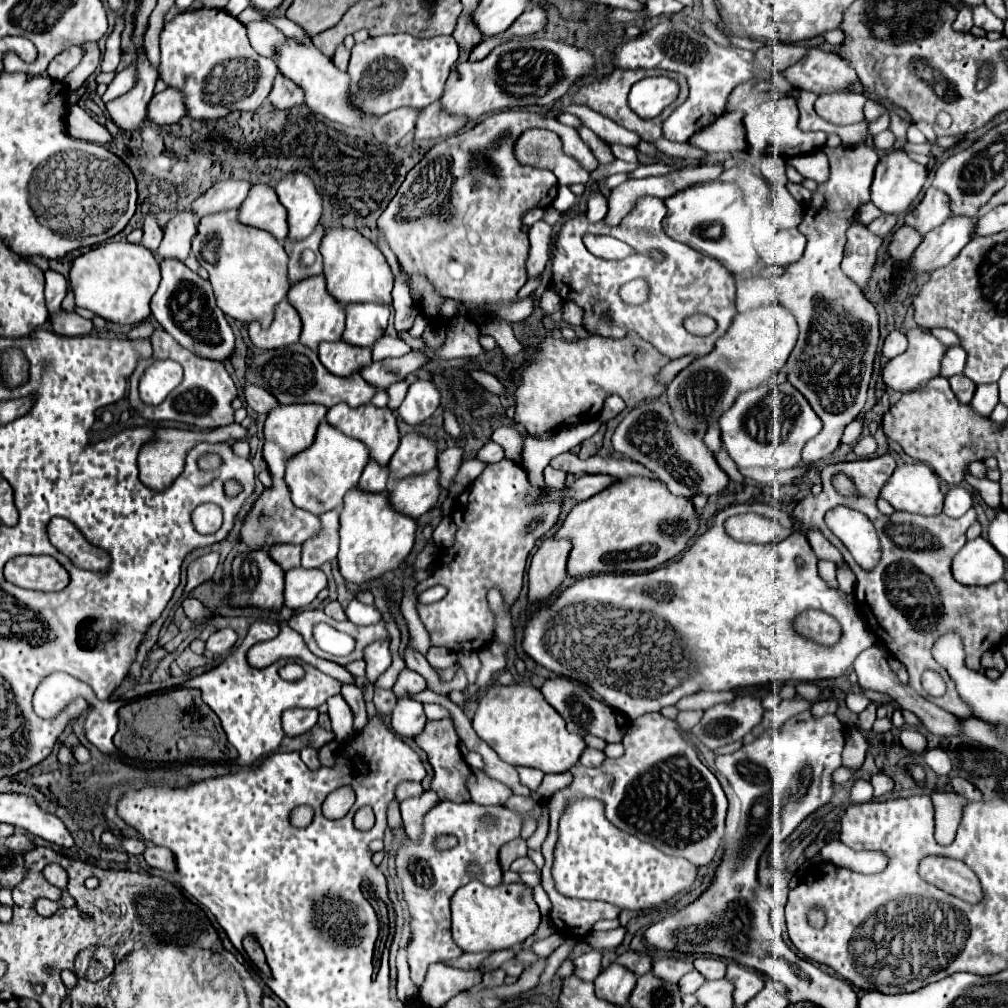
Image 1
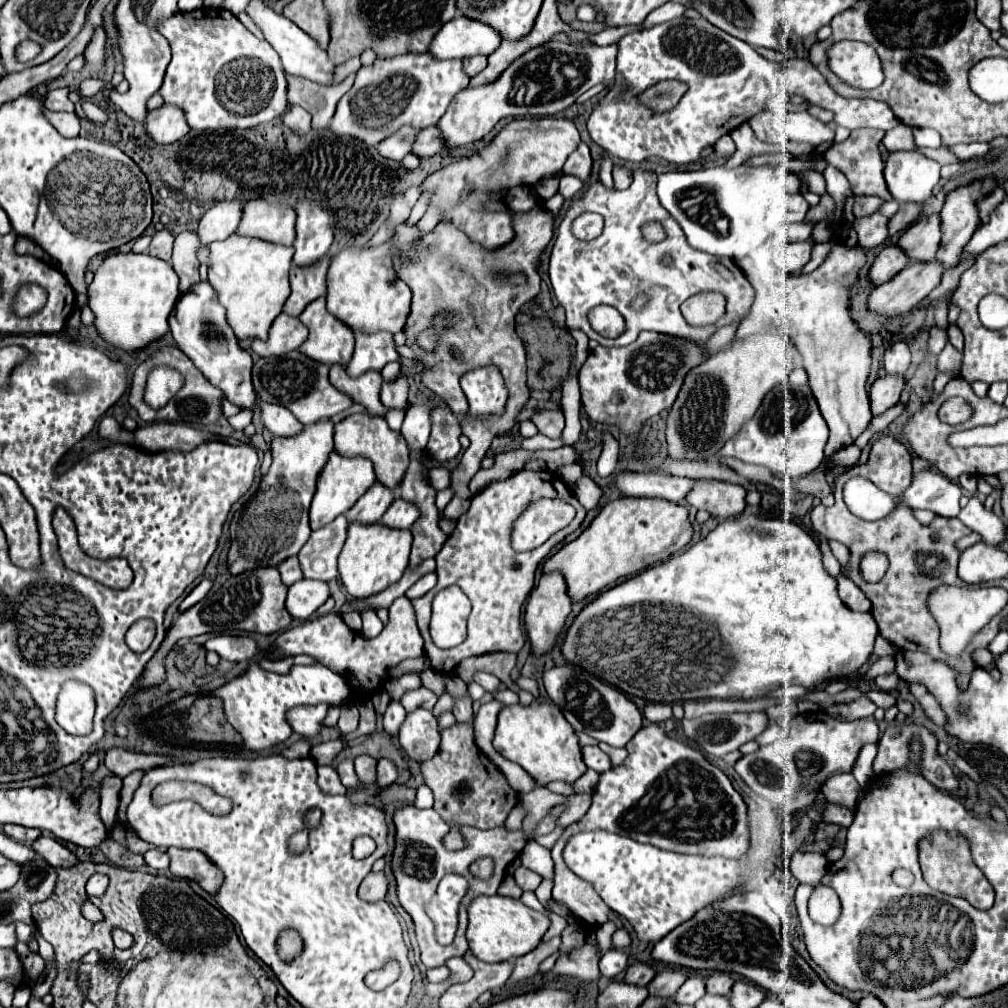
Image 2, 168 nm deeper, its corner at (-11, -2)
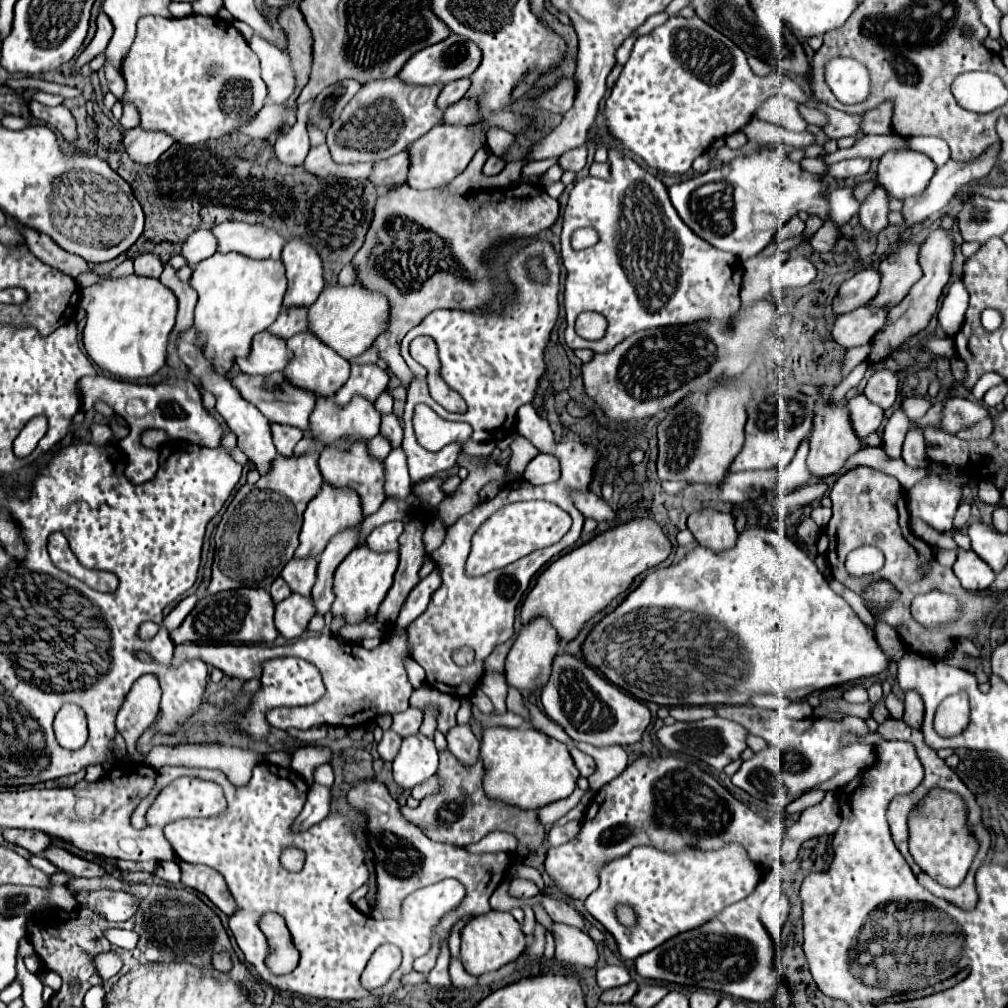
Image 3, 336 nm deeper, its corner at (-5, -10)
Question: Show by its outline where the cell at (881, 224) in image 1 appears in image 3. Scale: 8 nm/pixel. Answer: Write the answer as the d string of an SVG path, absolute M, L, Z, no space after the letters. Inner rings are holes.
M996 142L992 146L986 148L986 152L982 152L978 158L974 160L966 160L966 162L960 162L960 160L948 160L942 168L936 170L936 174L932 176L930 184L926 186L926 190L920 194L920 196L912 196L904 202L904 208L902 208L902 214L904 214L904 220L906 220L906 226L914 226L914 224L920 224L920 222L926 222L930 218L930 214L938 214L942 208L946 208L946 204L970 182L976 182L984 176L988 176L996 164L998 164L998 154L1000 154L1000 148L1002 148L1002 142Z

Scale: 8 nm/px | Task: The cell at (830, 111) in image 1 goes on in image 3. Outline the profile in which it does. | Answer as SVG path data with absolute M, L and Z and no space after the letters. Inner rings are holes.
M772 96L766 100L766 104L760 104L760 108L754 112L756 118L778 124L792 132L806 130L806 120L798 112L798 102L794 102L788 96Z

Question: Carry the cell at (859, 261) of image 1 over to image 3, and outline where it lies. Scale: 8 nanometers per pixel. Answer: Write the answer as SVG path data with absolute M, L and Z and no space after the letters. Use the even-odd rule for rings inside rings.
M876 182L874 190L866 196L866 202L860 208L860 222L870 232L880 232L888 226L888 198L890 194Z

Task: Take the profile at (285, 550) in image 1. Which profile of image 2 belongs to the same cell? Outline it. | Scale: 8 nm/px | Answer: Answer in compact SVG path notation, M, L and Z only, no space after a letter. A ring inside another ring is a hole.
M296 556L280 562L280 564L278 564L278 570L280 570L282 582L284 582L286 586L290 586L290 584L294 584L294 582L298 582L298 580L304 578L304 574L300 572L300 562L298 562Z

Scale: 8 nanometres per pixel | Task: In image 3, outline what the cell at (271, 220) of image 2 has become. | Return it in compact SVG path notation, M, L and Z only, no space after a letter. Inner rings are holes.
M222 222L210 230L218 242L218 252L238 252L254 260L280 260L282 246L286 244L278 232L262 226L250 226L242 222Z

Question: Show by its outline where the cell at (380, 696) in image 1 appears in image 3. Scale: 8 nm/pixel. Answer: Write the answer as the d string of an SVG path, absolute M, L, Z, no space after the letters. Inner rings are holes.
M386 730L382 742L378 744L378 754L380 754L380 758L382 758L384 762L392 762L394 756L398 754L398 750L400 750L400 742L402 742L402 738L400 738L396 732Z

